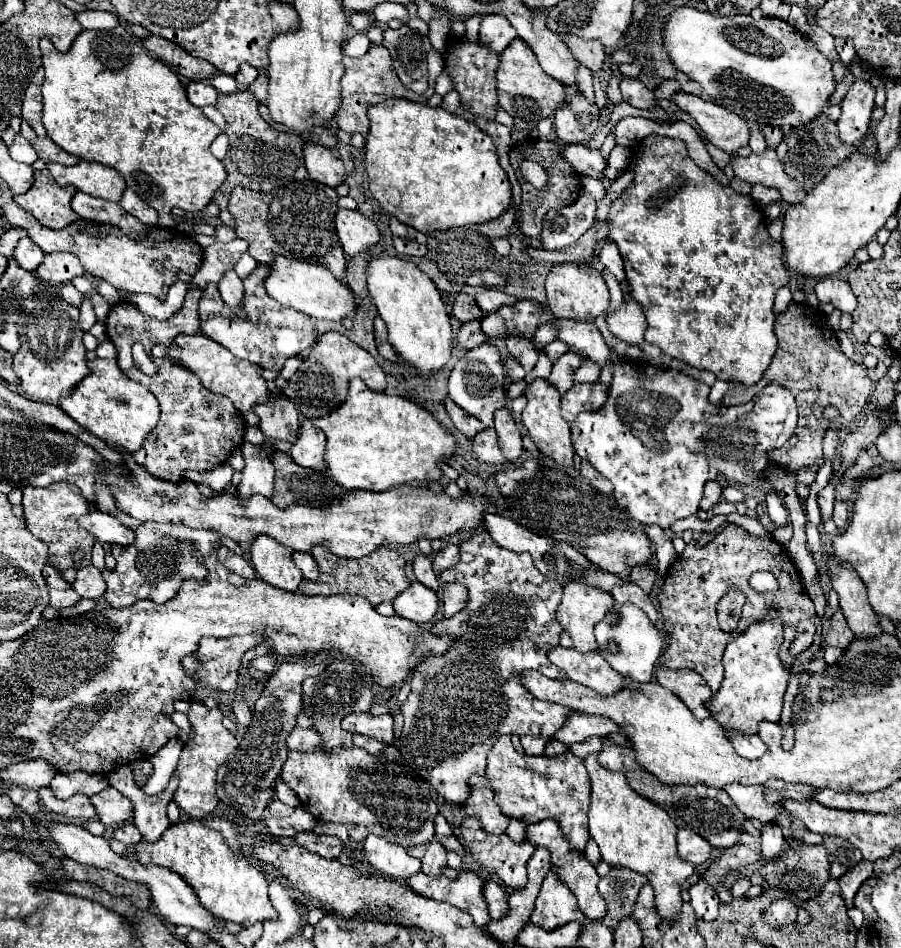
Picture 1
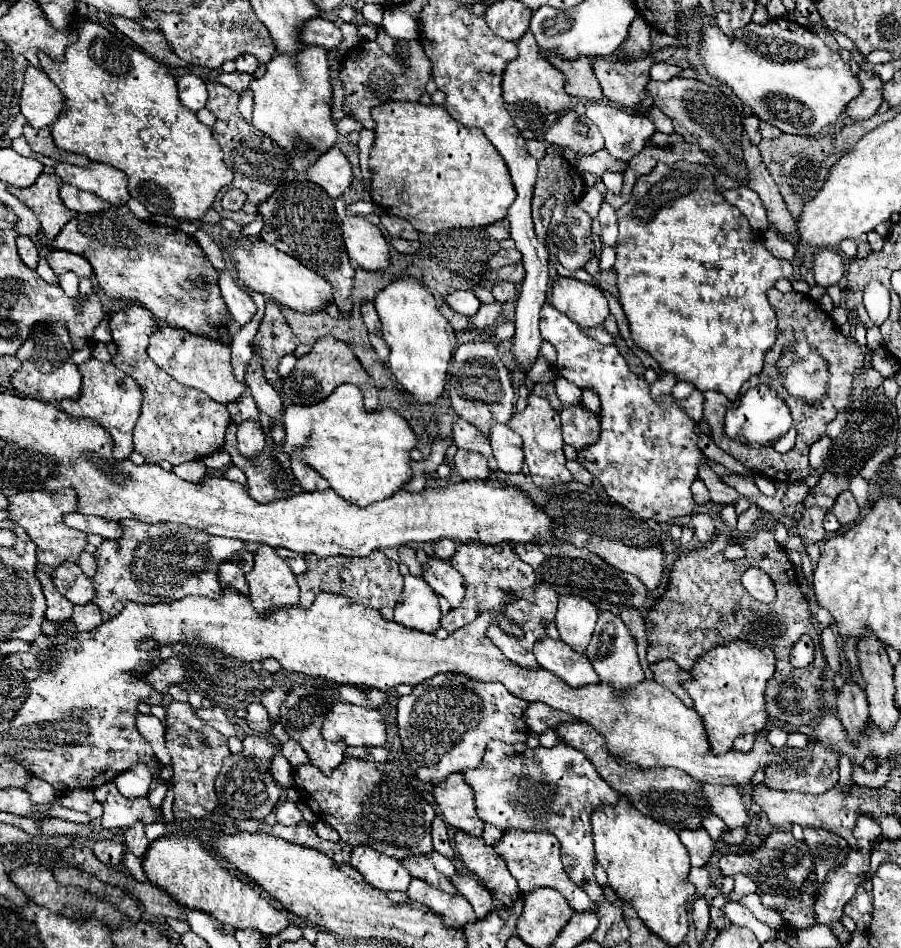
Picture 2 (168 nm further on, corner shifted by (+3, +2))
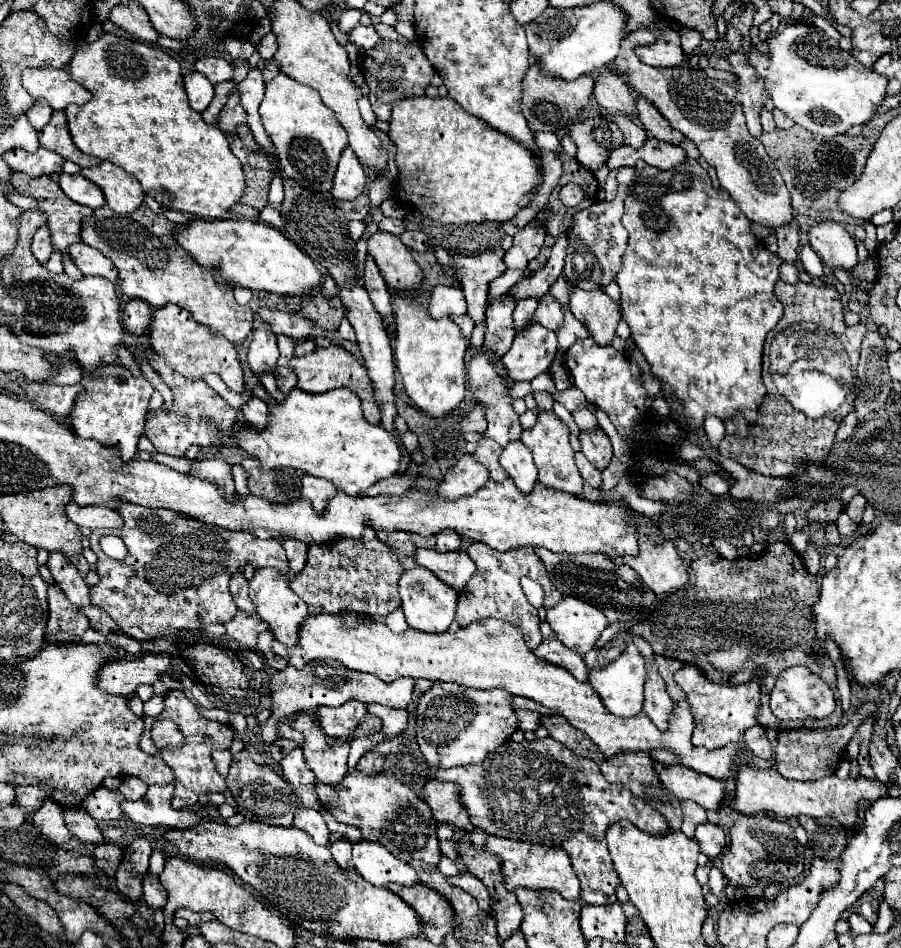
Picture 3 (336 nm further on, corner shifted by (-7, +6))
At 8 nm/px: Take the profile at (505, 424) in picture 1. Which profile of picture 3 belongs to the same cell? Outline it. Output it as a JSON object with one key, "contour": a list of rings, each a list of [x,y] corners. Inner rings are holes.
{"contour":[[[512,440],[502,450],[500,464],[508,472],[508,476],[514,478],[514,484],[518,486],[518,490],[530,492],[530,488],[534,488],[538,470],[536,470],[532,452],[530,452],[530,448],[526,444],[522,444],[520,440]]]}

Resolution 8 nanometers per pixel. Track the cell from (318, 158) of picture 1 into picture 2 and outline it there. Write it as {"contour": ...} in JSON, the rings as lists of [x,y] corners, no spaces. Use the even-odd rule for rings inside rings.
{"contour":[[[332,146],[324,156],[320,156],[320,160],[316,164],[310,166],[308,180],[318,184],[320,188],[324,188],[324,192],[328,192],[328,196],[338,198],[352,184],[350,162],[336,146]]]}

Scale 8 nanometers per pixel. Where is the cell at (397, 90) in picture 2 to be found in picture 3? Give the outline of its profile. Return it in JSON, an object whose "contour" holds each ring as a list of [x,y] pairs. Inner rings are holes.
{"contour":[[[378,42],[370,52],[362,56],[362,74],[370,88],[370,104],[378,120],[390,120],[390,106],[392,102],[408,96],[424,96],[426,88],[430,86],[430,78],[436,74],[432,64],[428,62],[426,54],[422,52],[418,42]]]}

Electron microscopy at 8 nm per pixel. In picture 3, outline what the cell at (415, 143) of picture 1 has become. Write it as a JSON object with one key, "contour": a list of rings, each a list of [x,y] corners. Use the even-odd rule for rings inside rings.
{"contour":[[[404,98],[392,104],[390,140],[396,144],[396,164],[400,168],[396,198],[402,206],[412,204],[422,216],[442,224],[462,222],[506,222],[516,216],[520,208],[530,204],[526,198],[538,184],[538,168],[534,156],[518,142],[508,140],[498,130],[490,128],[480,118],[462,110],[452,98]]]}

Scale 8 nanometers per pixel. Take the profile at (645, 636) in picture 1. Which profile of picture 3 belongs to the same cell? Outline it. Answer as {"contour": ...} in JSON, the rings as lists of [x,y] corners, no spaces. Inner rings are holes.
{"contour":[[[608,624],[596,646],[588,654],[584,654],[584,660],[590,668],[588,684],[602,696],[602,702],[606,704],[606,708],[610,708],[610,712],[614,712],[616,716],[634,716],[642,710],[646,664],[632,642],[632,636],[626,630]]]}

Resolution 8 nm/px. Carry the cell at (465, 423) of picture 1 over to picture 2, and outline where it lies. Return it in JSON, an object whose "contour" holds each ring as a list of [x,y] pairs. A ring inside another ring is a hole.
{"contour":[[[458,418],[454,422],[454,442],[458,448],[464,448],[464,450],[472,450],[472,452],[480,452],[482,456],[486,456],[488,460],[488,466],[490,466],[490,472],[494,474],[498,468],[496,468],[496,460],[492,456],[492,448],[490,448],[490,442],[486,440],[486,436],[482,432],[478,432],[470,422]]]}

